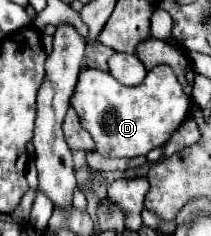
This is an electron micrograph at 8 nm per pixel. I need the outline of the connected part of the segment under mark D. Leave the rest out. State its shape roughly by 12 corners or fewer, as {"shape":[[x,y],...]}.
{"shape":[[84,67],[70,105],[104,157],[164,145],[190,113],[174,71]]}

